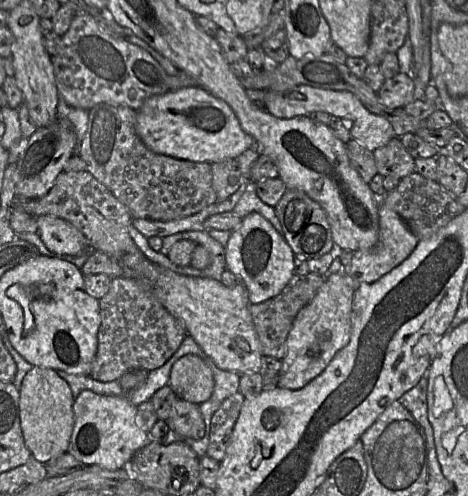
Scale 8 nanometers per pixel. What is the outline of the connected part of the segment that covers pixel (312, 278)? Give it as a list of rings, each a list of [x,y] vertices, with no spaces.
[[[315,273],[293,275],[286,287],[275,297],[259,304],[249,305],[249,311],[257,332],[263,356],[272,356],[282,360],[286,353],[286,339],[292,328],[293,321],[299,311],[316,295],[325,281],[325,276]]]

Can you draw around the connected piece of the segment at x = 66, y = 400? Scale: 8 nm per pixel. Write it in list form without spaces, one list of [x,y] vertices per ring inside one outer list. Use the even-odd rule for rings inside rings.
[[[33,366],[19,390],[21,431],[31,456],[42,464],[68,451],[74,426],[74,397],[65,380],[51,368]]]

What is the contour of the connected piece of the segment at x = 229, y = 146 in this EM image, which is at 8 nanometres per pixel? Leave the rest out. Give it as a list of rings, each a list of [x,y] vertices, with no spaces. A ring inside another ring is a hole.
[[[201,87],[147,98],[137,111],[136,131],[152,152],[193,162],[212,164],[237,159],[244,151],[256,147],[254,138],[242,129],[232,108]]]

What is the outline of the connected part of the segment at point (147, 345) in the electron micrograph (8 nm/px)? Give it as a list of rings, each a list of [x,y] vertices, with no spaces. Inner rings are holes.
[[[115,277],[110,289],[99,299],[101,325],[98,331],[98,347],[90,377],[100,382],[119,379],[134,370],[152,371],[162,365],[178,350],[187,331],[158,300],[147,282],[132,277]]]

